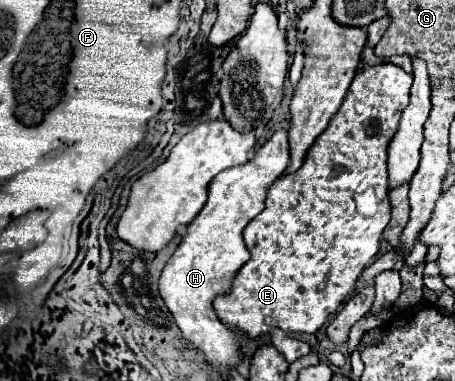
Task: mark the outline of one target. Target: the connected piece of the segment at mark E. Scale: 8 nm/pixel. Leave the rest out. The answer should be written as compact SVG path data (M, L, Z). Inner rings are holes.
M390 62L362 68L354 76L338 114L306 152L302 166L294 174L282 174L270 184L266 208L244 230L244 242L250 250L250 260L234 276L230 292L214 300L218 318L222 318L230 328L244 330L252 338L272 332L272 328L282 328L288 334L312 334L356 290L356 280L378 254L382 232L390 222L392 206L388 202L386 148L398 128L402 110L408 106L410 82L412 74ZM370 186L376 190L380 206L378 212L368 218L356 212L354 194ZM342 246L354 246L354 262L344 262L340 258Z

